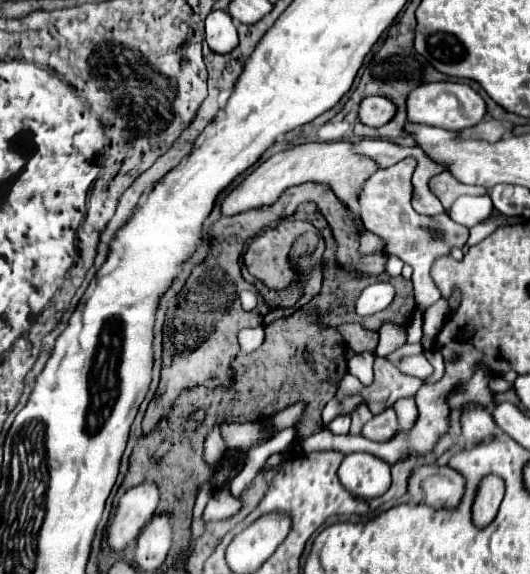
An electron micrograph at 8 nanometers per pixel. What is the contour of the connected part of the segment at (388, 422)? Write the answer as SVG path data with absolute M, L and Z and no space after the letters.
M388 408L386 412L374 416L368 424L362 426L362 436L368 440L376 440L376 442L386 442L390 440L398 430L398 420L392 408Z

